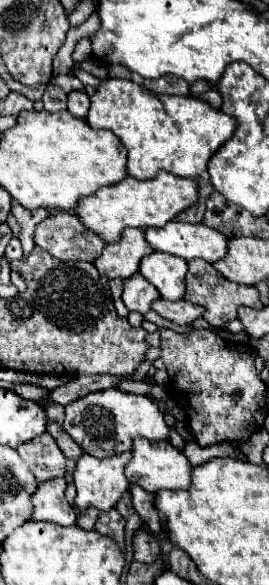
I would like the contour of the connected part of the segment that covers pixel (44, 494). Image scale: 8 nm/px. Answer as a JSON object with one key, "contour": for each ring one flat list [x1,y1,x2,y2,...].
{"contour":[[56,477,50,481,38,483,32,493,32,517,30,521,52,521,58,525,74,525,76,511,66,501,66,479]]}

